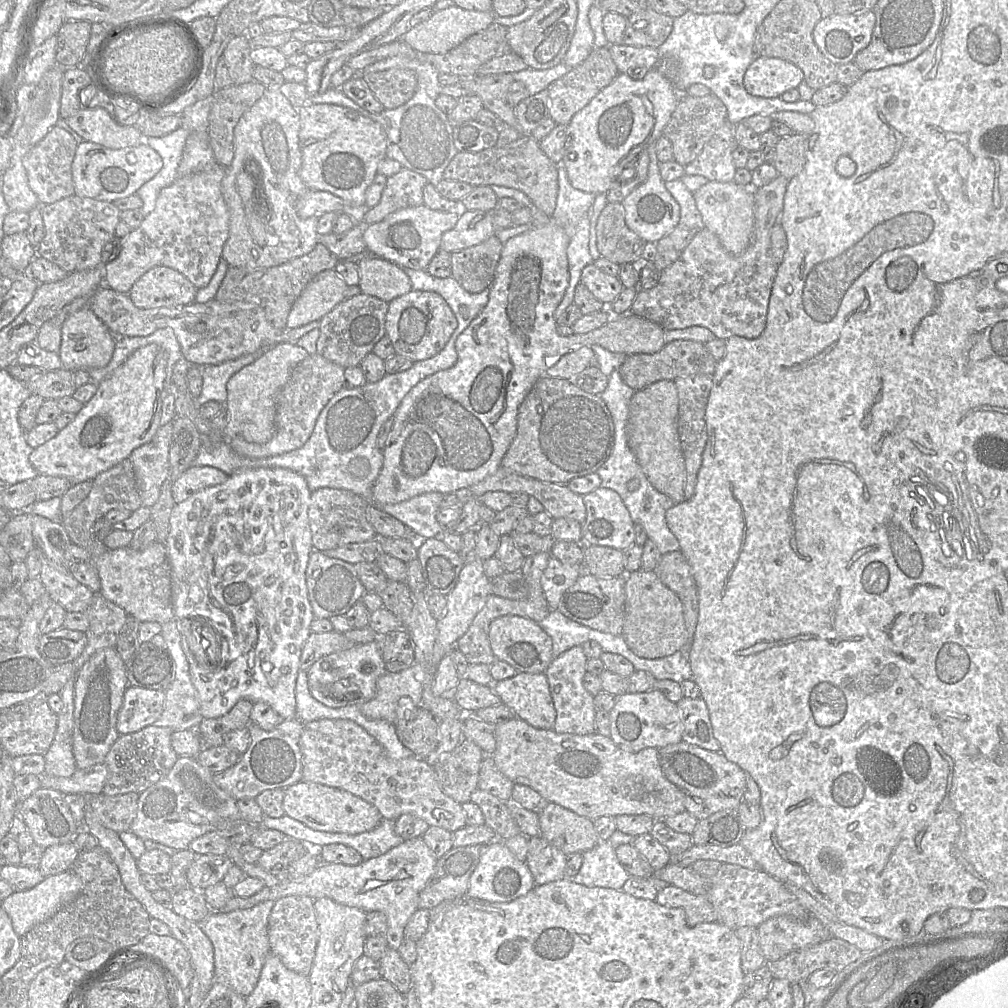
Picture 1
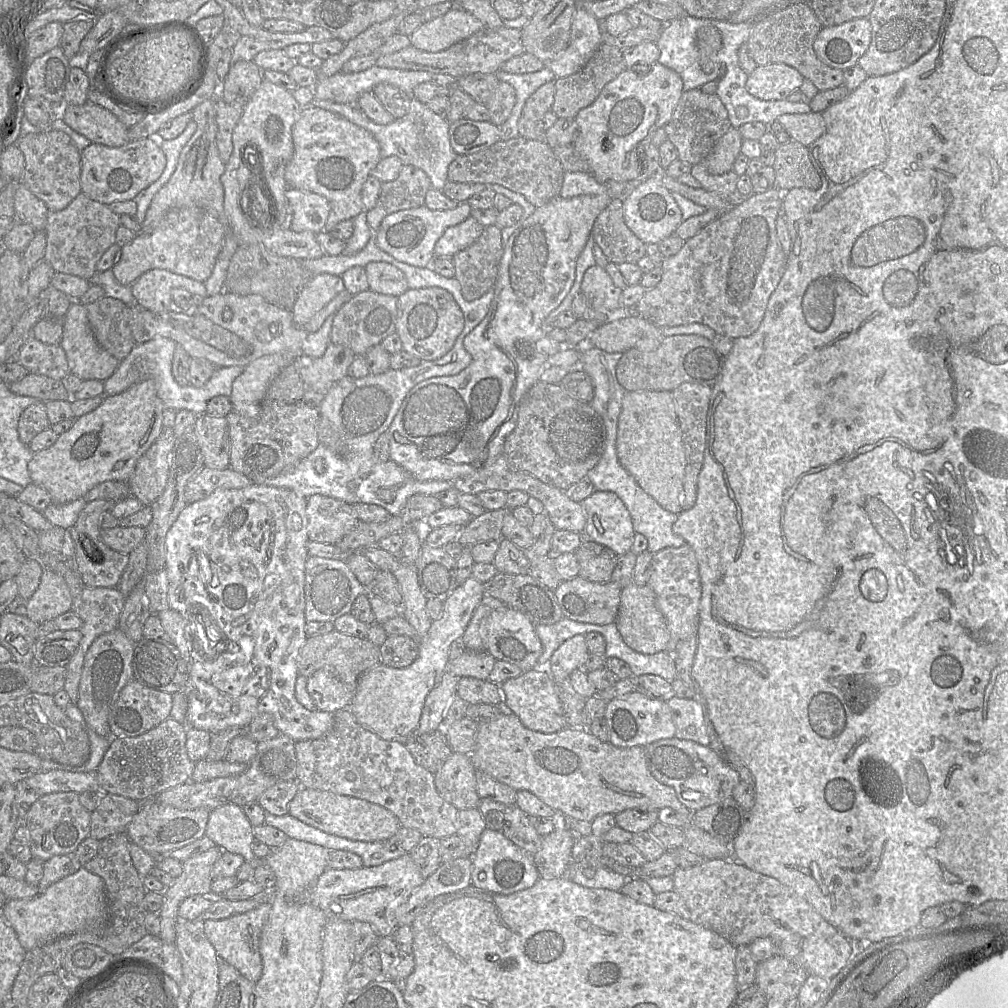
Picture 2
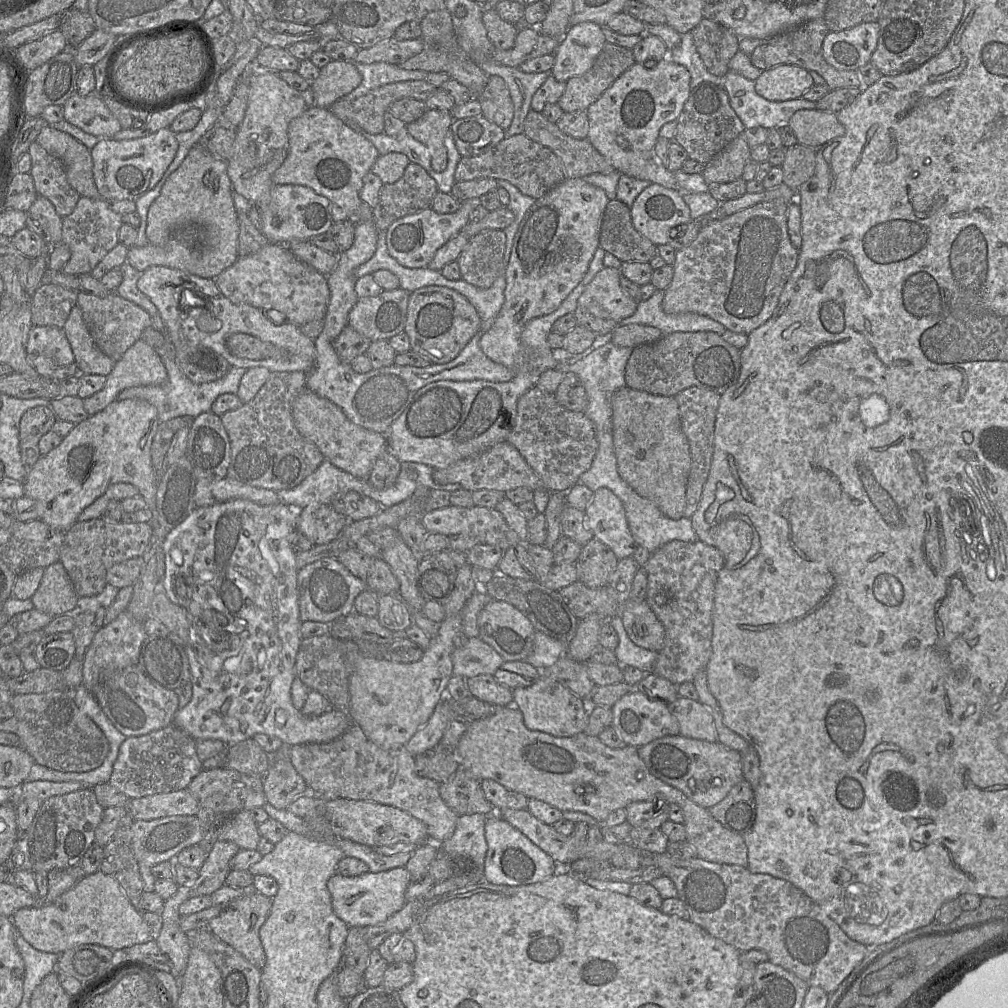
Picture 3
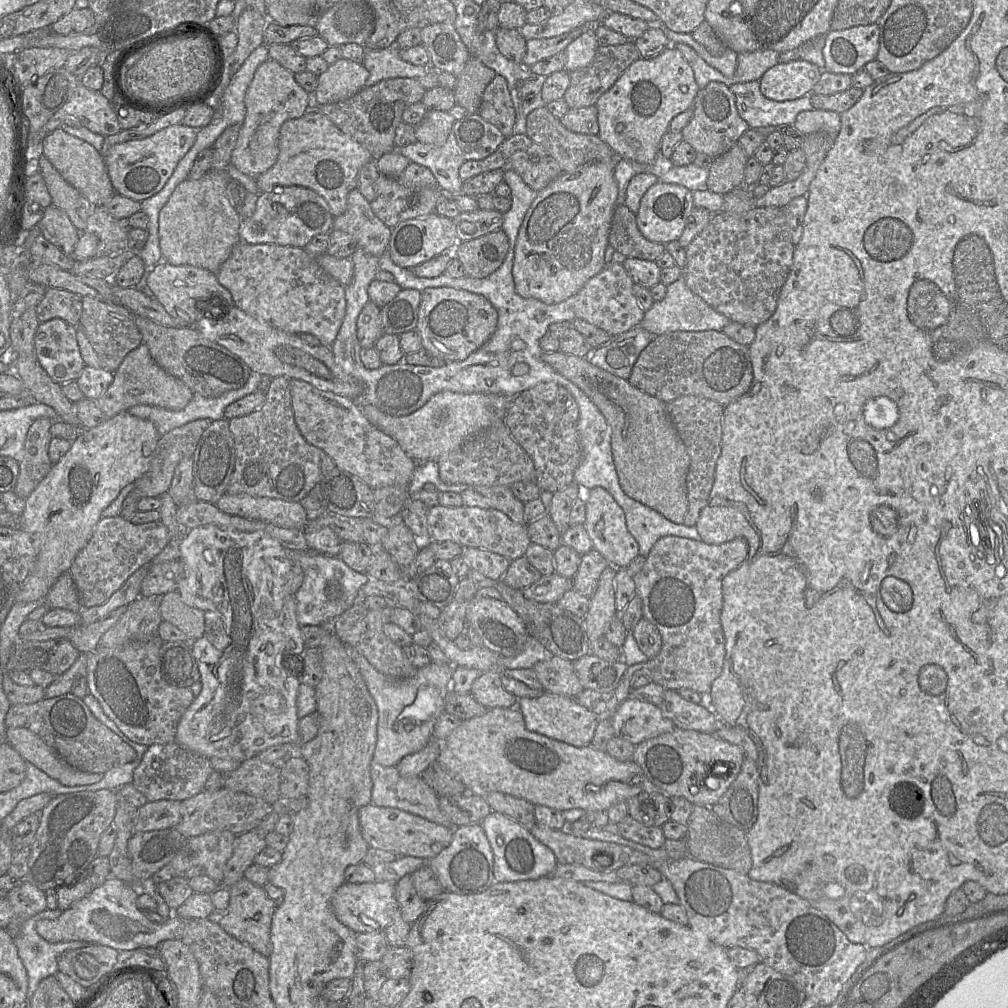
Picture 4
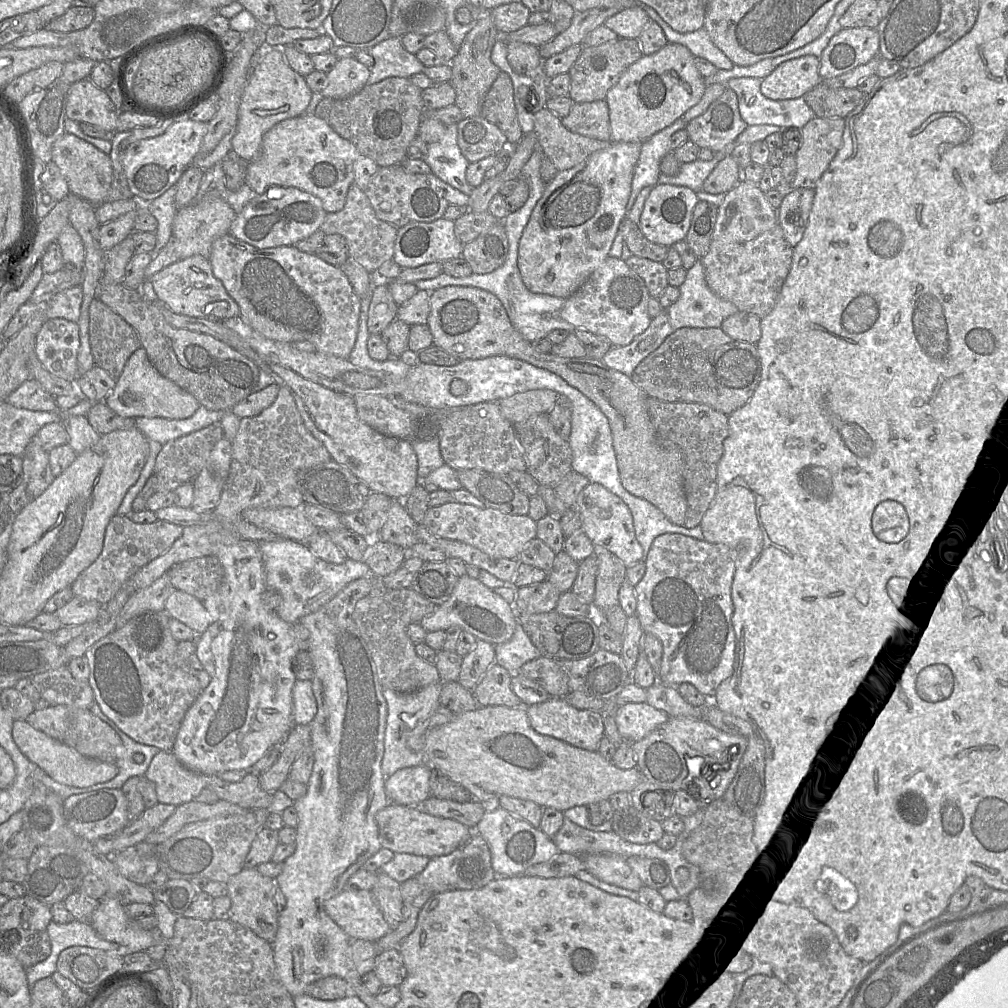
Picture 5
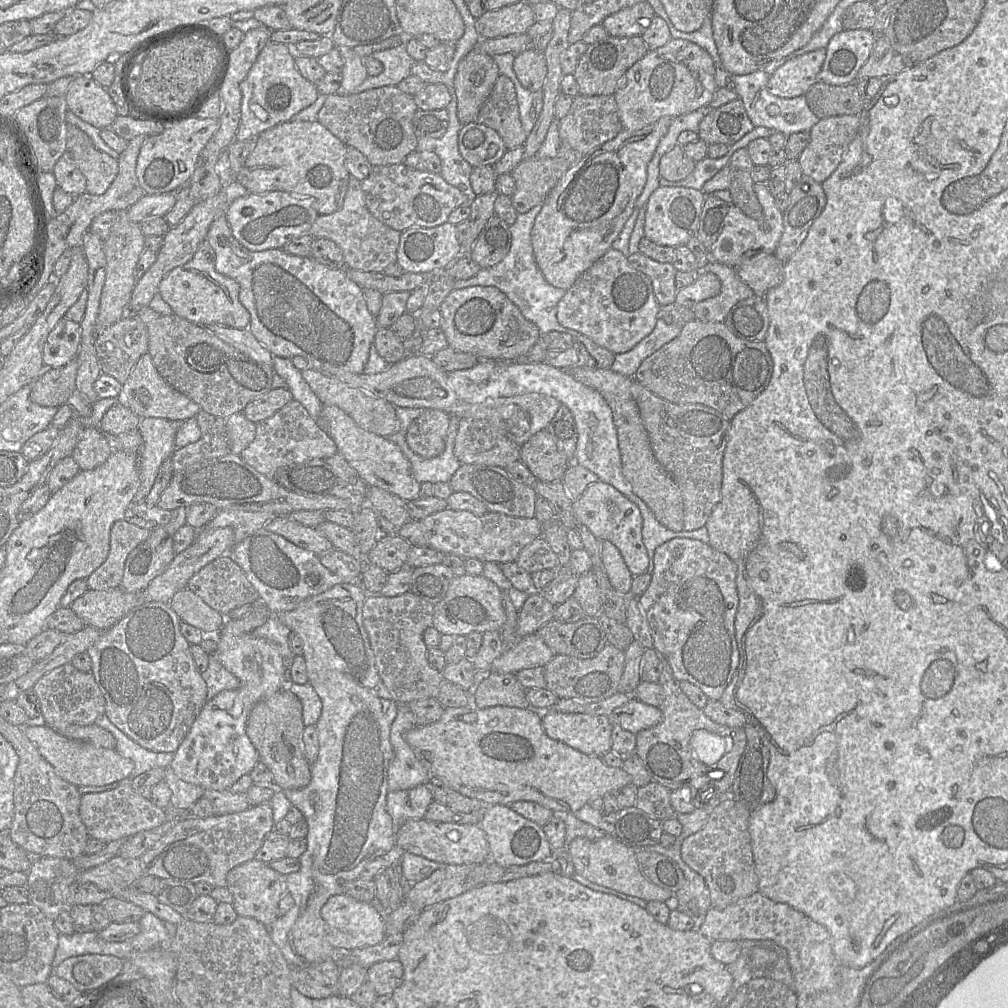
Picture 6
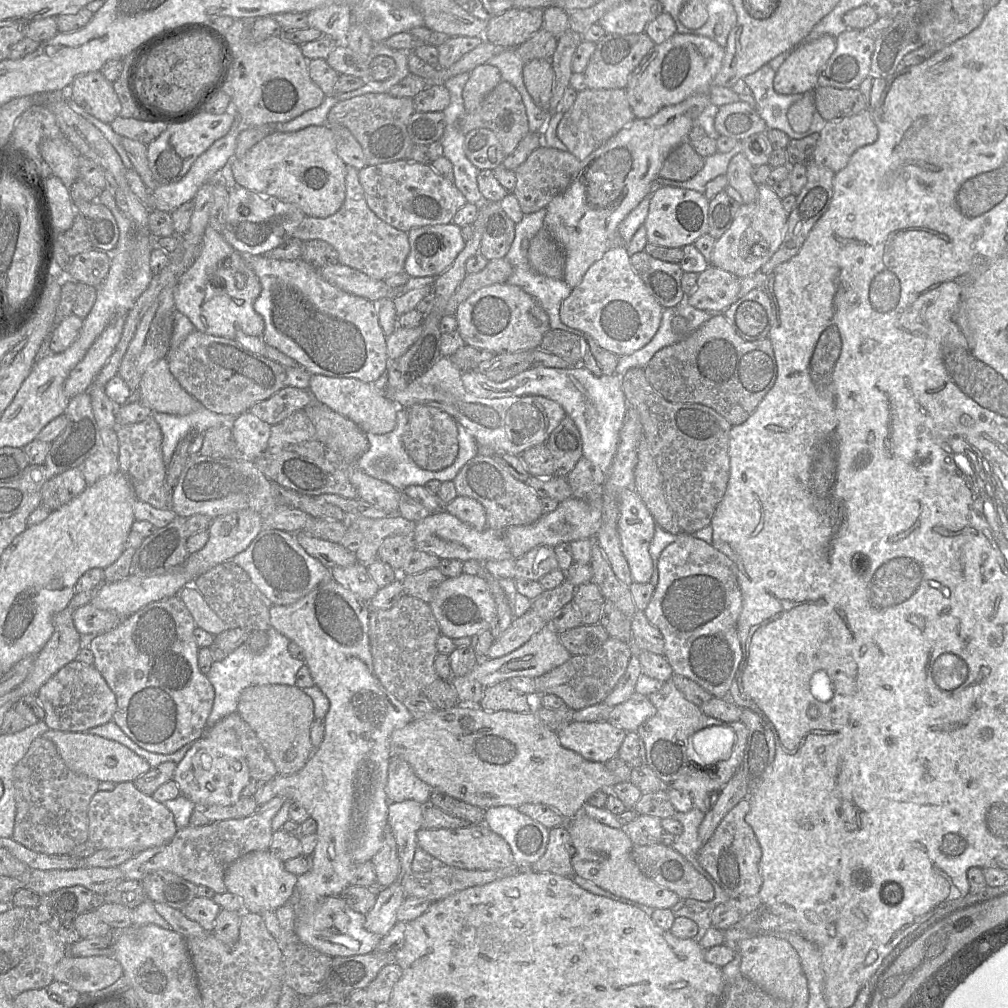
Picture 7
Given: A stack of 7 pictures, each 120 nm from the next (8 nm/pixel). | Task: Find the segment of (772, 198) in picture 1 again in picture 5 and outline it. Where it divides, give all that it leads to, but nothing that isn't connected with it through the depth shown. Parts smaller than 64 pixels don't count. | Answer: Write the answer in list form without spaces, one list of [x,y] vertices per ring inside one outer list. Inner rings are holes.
[[[779,223],[755,239],[737,243],[713,240],[705,256],[700,258],[709,289],[718,297],[733,303],[739,311],[752,313],[759,318],[767,316],[774,308],[792,263],[793,248],[784,237]]]

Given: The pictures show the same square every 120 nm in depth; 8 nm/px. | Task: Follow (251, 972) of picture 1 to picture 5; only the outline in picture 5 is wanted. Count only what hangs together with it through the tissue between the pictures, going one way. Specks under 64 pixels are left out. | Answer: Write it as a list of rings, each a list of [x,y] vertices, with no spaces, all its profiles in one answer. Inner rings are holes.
[[[256,868],[243,869],[232,876],[227,883],[231,900],[230,920],[252,930],[257,936],[272,944],[278,929],[279,910],[274,895],[277,889],[275,879],[262,875]]]

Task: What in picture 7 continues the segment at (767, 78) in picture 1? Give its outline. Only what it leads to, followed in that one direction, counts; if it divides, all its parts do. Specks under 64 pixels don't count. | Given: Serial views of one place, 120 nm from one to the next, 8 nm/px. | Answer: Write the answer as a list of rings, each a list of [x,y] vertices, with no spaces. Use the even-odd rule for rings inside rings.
[[[824,35],[793,52],[779,67],[773,87],[779,94],[813,91],[819,74],[837,46],[837,37]]]

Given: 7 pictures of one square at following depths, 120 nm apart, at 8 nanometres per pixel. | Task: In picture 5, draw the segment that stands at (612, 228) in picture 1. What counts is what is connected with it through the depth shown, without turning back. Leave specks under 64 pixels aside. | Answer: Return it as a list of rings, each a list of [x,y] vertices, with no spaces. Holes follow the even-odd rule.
[[[627,216],[621,221],[617,233],[622,236],[624,244],[634,256],[662,263],[668,254],[669,247],[649,241],[640,227]]]

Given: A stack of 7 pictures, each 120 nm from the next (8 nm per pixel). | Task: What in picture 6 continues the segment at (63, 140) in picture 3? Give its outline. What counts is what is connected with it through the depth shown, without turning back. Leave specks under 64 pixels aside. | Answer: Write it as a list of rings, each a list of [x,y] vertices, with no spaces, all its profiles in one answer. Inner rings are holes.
[[[86,148],[83,152],[66,150],[63,156],[69,156],[81,170],[86,178],[86,192],[89,194],[104,194],[118,174],[118,160],[97,148]]]

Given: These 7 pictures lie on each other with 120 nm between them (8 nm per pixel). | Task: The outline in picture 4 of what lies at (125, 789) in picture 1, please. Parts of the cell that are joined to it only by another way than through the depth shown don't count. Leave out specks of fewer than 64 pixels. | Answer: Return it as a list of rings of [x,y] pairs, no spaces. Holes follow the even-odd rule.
[[[177,742],[148,746],[139,765],[134,770],[132,784],[148,801],[183,801],[204,790],[204,785],[214,771],[209,759]]]

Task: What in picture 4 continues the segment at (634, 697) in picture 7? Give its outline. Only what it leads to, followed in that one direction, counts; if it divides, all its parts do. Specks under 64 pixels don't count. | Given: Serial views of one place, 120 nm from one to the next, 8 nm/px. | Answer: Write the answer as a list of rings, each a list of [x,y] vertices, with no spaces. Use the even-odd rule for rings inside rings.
[[[627,698],[611,718],[615,736],[635,746],[641,742],[671,732],[676,727],[663,715],[658,705]]]

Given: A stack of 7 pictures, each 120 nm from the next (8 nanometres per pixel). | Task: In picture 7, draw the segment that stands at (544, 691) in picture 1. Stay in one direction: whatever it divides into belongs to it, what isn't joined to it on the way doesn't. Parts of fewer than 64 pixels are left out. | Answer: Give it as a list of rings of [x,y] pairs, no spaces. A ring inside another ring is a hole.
[[[572,721],[557,732],[560,744],[583,758],[606,763],[618,756],[627,732],[608,721]]]

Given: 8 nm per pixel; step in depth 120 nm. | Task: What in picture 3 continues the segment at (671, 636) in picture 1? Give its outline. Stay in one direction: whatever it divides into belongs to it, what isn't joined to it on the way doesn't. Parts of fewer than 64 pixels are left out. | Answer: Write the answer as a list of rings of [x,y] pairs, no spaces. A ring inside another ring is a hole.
[[[627,601],[620,610],[624,628],[639,647],[659,652],[665,641],[665,628],[647,601]]]

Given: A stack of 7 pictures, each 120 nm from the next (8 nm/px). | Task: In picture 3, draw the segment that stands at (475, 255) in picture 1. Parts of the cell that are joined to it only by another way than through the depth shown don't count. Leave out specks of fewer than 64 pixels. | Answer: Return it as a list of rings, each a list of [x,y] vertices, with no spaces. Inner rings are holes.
[[[484,230],[469,239],[456,262],[461,279],[480,288],[490,288],[502,274],[506,248],[503,230]]]

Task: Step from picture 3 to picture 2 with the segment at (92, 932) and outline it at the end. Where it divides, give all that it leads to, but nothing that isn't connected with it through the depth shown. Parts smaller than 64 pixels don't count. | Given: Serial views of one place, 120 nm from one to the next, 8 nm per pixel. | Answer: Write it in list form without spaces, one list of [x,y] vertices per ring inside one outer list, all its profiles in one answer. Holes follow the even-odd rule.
[[[82,867],[76,873],[53,883],[43,893],[38,893],[33,898],[7,900],[1,912],[13,927],[22,947],[25,950],[30,950],[78,930],[87,931],[99,926],[105,914],[104,881],[100,876]]]

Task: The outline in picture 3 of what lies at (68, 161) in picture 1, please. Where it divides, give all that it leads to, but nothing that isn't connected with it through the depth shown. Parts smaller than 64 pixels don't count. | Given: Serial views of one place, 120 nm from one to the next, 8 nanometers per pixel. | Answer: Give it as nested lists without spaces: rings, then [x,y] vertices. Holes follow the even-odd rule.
[[[36,141],[28,149],[30,174],[38,194],[49,199],[61,217],[70,215],[81,195],[69,184],[63,161],[48,153]]]

